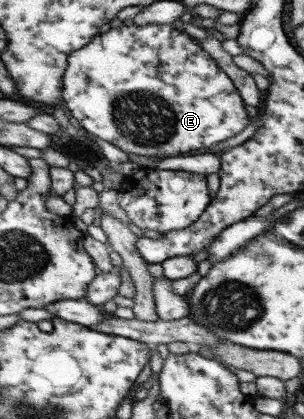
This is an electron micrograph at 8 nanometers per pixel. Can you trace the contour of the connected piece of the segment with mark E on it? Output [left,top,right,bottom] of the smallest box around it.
[61,24,250,157]

